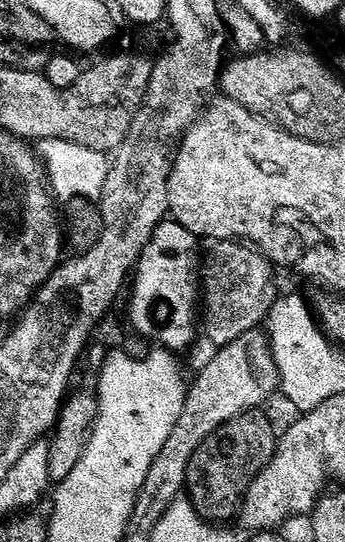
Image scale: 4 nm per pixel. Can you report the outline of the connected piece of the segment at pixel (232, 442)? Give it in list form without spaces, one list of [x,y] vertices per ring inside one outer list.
[[[264,411],[238,414],[202,443],[190,459],[185,477],[186,497],[205,523],[228,523],[241,516],[244,500],[258,475],[274,459],[278,429]]]

